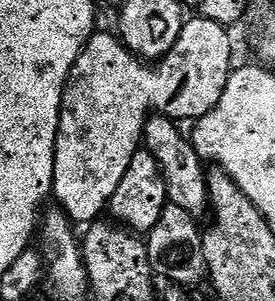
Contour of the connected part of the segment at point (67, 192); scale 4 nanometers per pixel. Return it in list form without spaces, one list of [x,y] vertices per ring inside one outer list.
[[[195,19],[185,23],[178,42],[174,42],[167,56],[153,64],[134,58],[119,35],[113,33],[111,36],[108,32],[97,30],[85,42],[78,54],[78,62],[74,62],[74,70],[70,70],[64,84],[52,183],[52,196],[73,225],[88,226],[99,221],[103,217],[100,215],[105,215],[114,190],[118,190],[118,182],[122,182],[134,154],[141,151],[144,124],[151,112],[177,122],[195,122],[218,106],[218,98],[222,98],[222,90],[226,90],[226,82],[234,68],[232,40],[228,37],[231,35],[229,29],[218,22]]]

